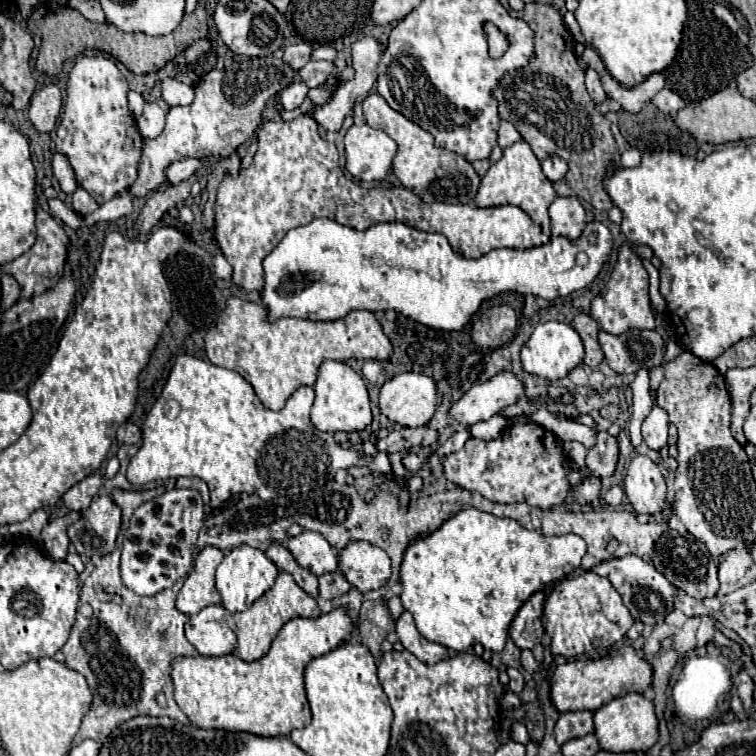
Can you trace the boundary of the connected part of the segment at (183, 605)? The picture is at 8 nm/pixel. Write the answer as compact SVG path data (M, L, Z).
M205 547L187 575L179 595L177 595L177 609L185 615L195 615L207 605L221 603L221 595L215 587L215 569L223 559L223 551L217 547Z

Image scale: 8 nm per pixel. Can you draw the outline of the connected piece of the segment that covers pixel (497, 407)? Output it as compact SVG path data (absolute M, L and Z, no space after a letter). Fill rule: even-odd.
M503 369L497 375L493 375L489 381L471 387L453 407L451 415L471 427L479 421L485 421L505 407L517 403L521 397L525 397L523 383L515 377L515 373Z

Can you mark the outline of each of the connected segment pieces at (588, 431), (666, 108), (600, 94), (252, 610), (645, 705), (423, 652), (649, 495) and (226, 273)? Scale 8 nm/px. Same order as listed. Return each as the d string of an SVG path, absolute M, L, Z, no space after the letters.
M538 409L530 415L533 422L552 431L564 441L578 441L586 449L591 448L596 441L596 431L586 425L579 424L571 418L557 416L547 409Z
M671 89L659 91L659 95L655 95L653 103L655 103L655 107L657 107L659 111L663 111L663 113L667 113L667 115L675 115L675 113L685 105L685 101L683 101L677 93L673 93Z
M587 69L587 75L585 75L585 85L587 85L587 91L589 95L593 97L595 103L601 103L607 99L603 87L601 87L601 81L599 81L599 75L593 71L593 69Z
M281 573L277 577L275 585L263 597L259 597L247 611L241 611L241 613L233 615L235 635L237 635L237 641L239 641L239 647L237 647L235 655L239 659L247 661L247 663L257 661L269 651L269 645L273 643L275 635L279 633L279 629L289 619L295 619L295 617L319 617L319 615L321 615L321 609L319 609L317 601L309 593L305 593L289 573Z
M627 693L625 697L617 697L617 699L605 703L603 707L599 707L595 711L595 735L599 737L601 749L611 751L611 753L637 753L637 751L651 749L659 739L659 721L655 715L653 701L645 699L641 693Z
M403 611L403 615L395 621L397 623L397 635L399 635L399 641L403 643L403 647L407 651L411 651L419 661L423 663L439 663L443 659L447 659L447 647L443 645L437 645L437 643L431 643L427 641L415 627L415 621L413 621L413 615L409 611Z
M647 455L633 457L625 475L623 489L635 513L657 517L667 509L665 477L661 475L659 465L653 463Z
M221 253L215 255L213 265L215 265L215 275L217 275L217 277L221 277L221 279L231 279L233 267L227 263L227 259L225 259Z

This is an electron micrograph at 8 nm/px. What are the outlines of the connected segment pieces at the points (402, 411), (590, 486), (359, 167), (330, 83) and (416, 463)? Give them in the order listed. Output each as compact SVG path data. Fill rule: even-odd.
M421 373L395 375L381 387L381 413L401 427L423 427L437 409L435 381Z
M589 479L585 483L581 483L581 489L579 489L579 497L577 501L581 505L587 505L587 503L593 503L595 499L599 499L599 489L601 489L601 481L599 479Z
M353 125L345 133L347 171L361 181L383 181L391 171L391 161L397 153L397 143L379 129Z
M329 75L329 79L323 83L323 85L319 85L319 87L313 87L313 89L309 89L309 93L307 93L307 97L313 101L313 105L325 105L329 99L331 99L331 93L333 93L333 87L337 85L337 77L335 75Z
M416 451L408 452L403 458L404 466L410 471L410 473L417 473L424 462L424 459L418 455Z

